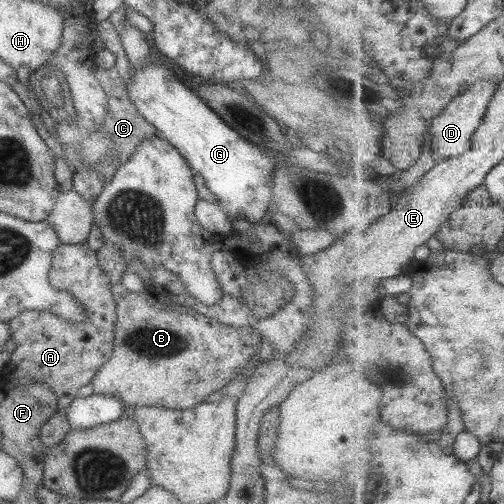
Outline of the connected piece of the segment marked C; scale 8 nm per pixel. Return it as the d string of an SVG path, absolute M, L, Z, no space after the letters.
M93 65L93 74L95 74L95 78L97 78L101 88L106 94L108 112L106 116L103 117L103 121L97 125L97 129L89 131L87 137L81 139L81 149L82 155L87 161L87 165L92 167L98 165L101 156L105 156L107 152L111 152L111 156L117 160L117 163L111 163L111 159L109 159L109 163L101 169L101 174L103 174L103 178L105 178L105 184L109 184L113 172L135 152L135 147L137 147L143 139L158 136L158 133L157 129L149 124L149 122L143 118L142 114L139 114L139 112L135 110L135 107L129 100L129 96L127 96L125 83L114 68L101 69Z

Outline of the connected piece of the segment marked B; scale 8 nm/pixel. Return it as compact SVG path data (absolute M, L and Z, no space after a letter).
M120 283L109 286L116 304L113 350L109 360L97 369L91 379L93 394L115 396L126 407L137 405L173 409L192 408L216 391L229 389L249 358L260 350L258 328L245 325L226 326L175 302L161 302L146 291L130 292Z

